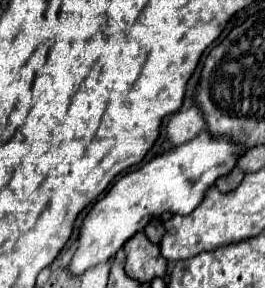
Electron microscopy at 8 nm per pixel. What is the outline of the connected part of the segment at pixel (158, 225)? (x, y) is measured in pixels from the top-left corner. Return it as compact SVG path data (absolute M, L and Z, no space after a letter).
M152 220L152 222L144 228L144 234L148 236L148 240L150 240L150 242L158 244L158 242L160 242L160 238L164 236L164 226L162 226L162 222L160 222L160 220Z

